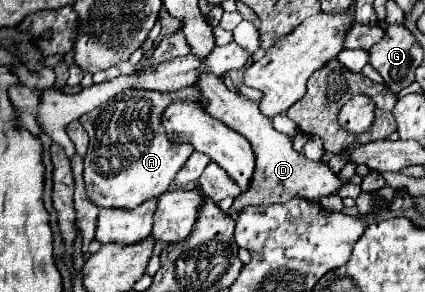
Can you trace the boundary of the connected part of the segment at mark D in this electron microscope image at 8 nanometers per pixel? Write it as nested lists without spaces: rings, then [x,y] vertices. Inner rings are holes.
[[[202,73],[198,75],[196,87],[200,91],[202,103],[206,103],[206,111],[224,121],[228,127],[232,127],[234,131],[238,131],[240,135],[244,135],[254,151],[256,157],[256,169],[254,169],[254,177],[250,181],[248,191],[244,191],[232,205],[232,211],[238,211],[240,207],[248,207],[248,205],[272,205],[272,203],[286,203],[292,197],[304,197],[304,199],[314,199],[314,197],[326,197],[332,195],[338,187],[340,181],[338,177],[330,171],[330,167],[326,163],[316,163],[306,159],[302,153],[296,153],[292,149],[292,141],[278,133],[270,119],[264,117],[258,111],[258,103],[244,97],[242,93],[230,91],[224,85],[224,79],[218,75],[210,75],[210,73]]]

